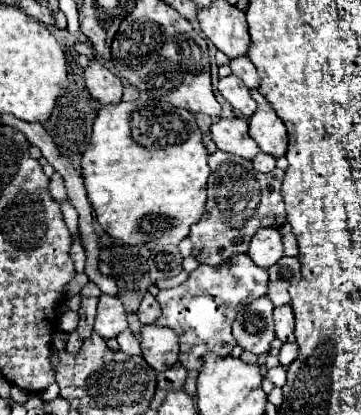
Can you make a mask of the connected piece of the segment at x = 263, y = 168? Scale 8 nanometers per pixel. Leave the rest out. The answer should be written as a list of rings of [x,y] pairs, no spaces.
[[[260,152],[258,156],[252,158],[252,164],[254,164],[254,168],[258,172],[272,172],[274,170],[274,156]]]

